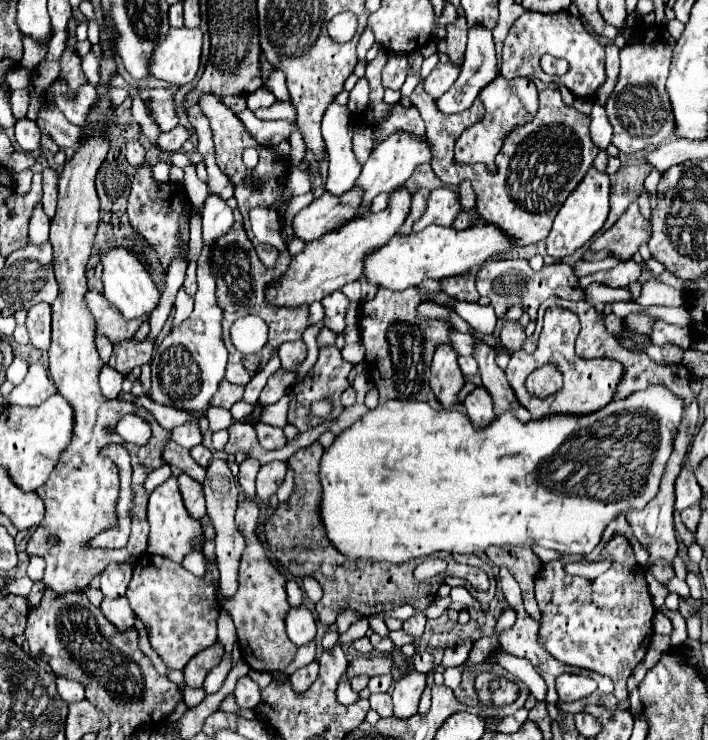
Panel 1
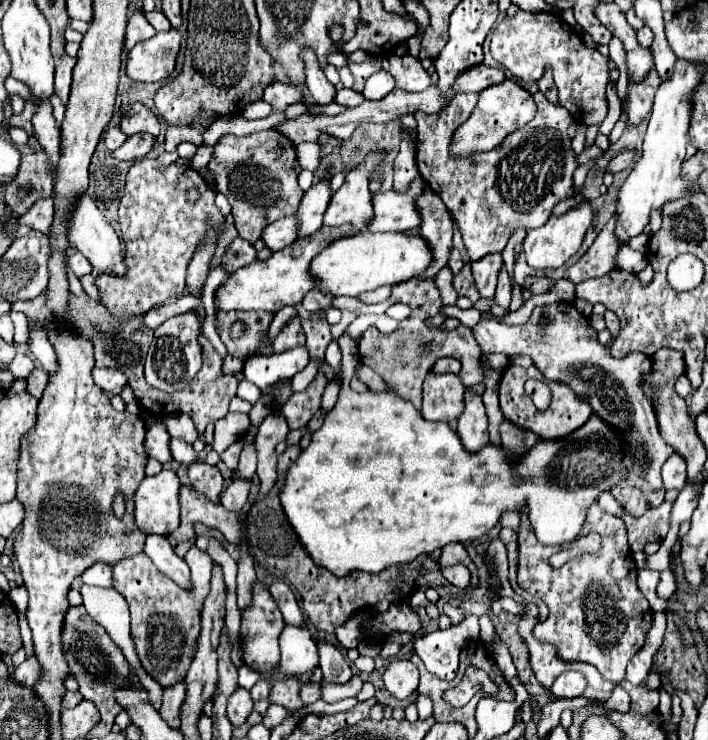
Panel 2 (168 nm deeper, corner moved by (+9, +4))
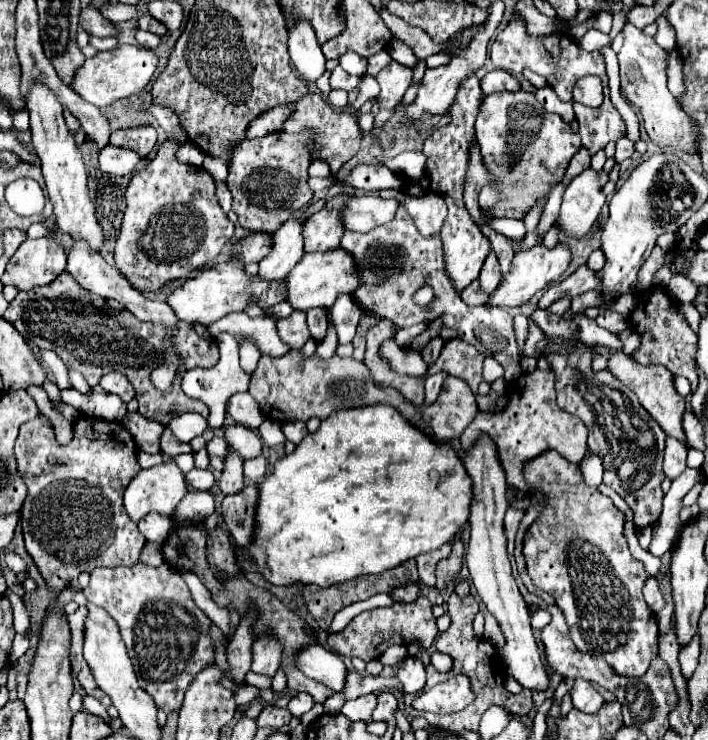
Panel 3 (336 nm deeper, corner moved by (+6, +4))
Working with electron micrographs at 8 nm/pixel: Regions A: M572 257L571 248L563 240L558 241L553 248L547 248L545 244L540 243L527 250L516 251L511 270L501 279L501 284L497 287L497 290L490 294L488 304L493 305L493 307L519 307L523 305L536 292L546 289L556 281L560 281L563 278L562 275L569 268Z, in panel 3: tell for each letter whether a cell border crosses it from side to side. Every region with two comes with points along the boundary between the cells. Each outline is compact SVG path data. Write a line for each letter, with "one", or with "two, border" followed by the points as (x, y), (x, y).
A: one

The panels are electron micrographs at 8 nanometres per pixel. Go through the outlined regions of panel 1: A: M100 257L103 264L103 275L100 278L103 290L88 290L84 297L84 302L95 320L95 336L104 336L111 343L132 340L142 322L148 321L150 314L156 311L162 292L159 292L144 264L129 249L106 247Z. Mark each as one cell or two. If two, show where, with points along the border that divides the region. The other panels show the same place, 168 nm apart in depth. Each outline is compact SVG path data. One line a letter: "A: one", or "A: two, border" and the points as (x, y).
A: two, border (102, 292), (102, 295), (125, 318), (132, 319), (139, 316), (149, 316)

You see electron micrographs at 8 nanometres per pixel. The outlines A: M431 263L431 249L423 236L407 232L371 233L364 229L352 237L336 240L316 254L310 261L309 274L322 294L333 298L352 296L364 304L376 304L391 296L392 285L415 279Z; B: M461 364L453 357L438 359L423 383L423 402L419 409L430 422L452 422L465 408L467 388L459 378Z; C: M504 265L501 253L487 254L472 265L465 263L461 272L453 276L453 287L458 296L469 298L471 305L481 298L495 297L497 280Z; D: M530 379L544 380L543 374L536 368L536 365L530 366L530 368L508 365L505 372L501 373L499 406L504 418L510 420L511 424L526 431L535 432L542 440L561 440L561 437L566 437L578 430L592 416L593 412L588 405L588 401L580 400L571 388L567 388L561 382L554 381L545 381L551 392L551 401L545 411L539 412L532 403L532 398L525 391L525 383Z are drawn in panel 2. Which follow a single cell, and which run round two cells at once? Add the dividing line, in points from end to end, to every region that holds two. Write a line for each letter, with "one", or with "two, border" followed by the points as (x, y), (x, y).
A: two, border (391, 287), (380, 286), (359, 293), (355, 297)
B: two, border (430, 371), (450, 372), (457, 375)
C: two, border (471, 265), (472, 279), (480, 296)
D: one

